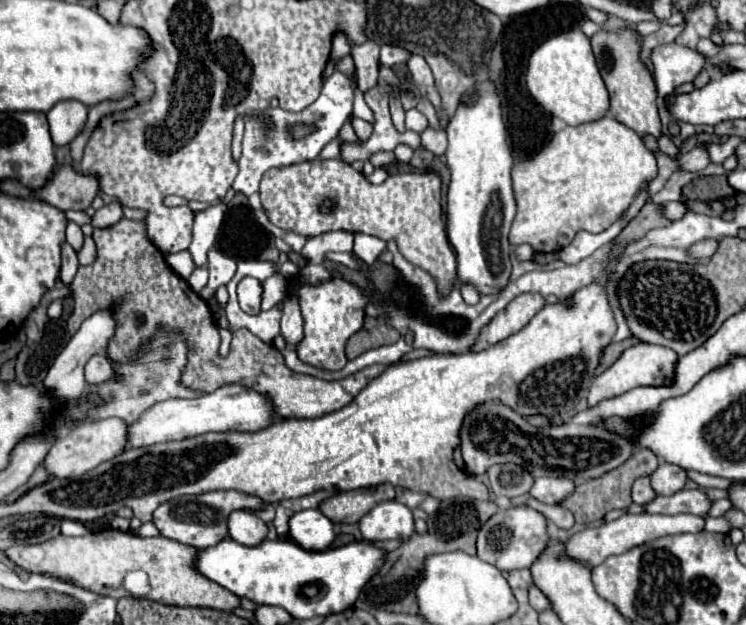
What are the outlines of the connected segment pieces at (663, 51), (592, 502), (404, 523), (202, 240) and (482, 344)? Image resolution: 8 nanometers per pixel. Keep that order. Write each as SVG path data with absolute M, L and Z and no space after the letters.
M678 43L656 47L652 51L652 63L656 67L654 75L660 99L664 99L676 87L694 81L698 73L708 67L708 61L702 53Z
M638 449L626 463L622 463L622 467L616 467L614 471L608 471L606 475L602 475L598 479L592 479L584 485L578 485L576 491L568 499L564 499L560 505L574 513L576 523L600 521L612 509L626 509L632 503L632 499L630 499L632 483L642 475L650 475L656 467L658 467L658 457L648 449Z
M382 501L360 519L360 531L364 539L406 541L414 533L414 515L400 501Z
M218 203L212 207L206 207L194 215L194 229L192 229L192 243L190 253L194 257L194 263L202 267L206 263L208 249L215 245L217 236L223 224L227 206Z
M538 293L530 295L520 295L508 307L492 317L488 325L482 327L476 343L470 347L470 351L482 351L488 349L490 345L518 333L528 321L544 307L544 297Z

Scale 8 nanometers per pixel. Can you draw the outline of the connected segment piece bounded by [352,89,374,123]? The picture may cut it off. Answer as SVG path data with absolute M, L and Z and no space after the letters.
M356 89L356 97L354 97L354 111L352 111L352 115L354 115L354 117L360 117L360 119L364 119L364 121L374 123L374 115L372 115L370 107L366 105L366 101L364 101L364 97L362 97L362 91L360 91L360 89Z

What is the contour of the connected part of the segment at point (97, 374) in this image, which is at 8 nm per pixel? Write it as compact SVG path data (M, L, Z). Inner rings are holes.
M102 353L94 355L84 367L84 377L86 377L86 383L90 383L90 385L104 383L104 381L112 379L112 375L114 375L114 369L112 369L110 361Z

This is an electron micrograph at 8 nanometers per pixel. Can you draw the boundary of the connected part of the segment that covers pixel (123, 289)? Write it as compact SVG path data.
M122 219L116 225L94 229L92 237L96 241L98 255L92 265L78 269L76 279L70 285L70 289L74 291L74 313L68 319L68 331L74 335L84 319L100 309L116 305L118 327L114 339L108 343L108 353L114 361L130 361L140 341L150 337L158 325L182 329L184 333L188 333L190 343L188 367L182 375L182 381L188 387L210 393L222 385L242 383L259 393L268 393L276 403L277 418L282 419L314 419L338 411L346 407L372 379L386 371L386 367L374 365L340 381L324 381L318 377L300 375L286 367L284 357L276 347L266 345L246 329L240 329L238 337L234 335L230 355L220 357L220 331L210 305L196 291L192 291L188 281L184 281L182 289L182 277L168 267L160 249L150 243L144 221Z

